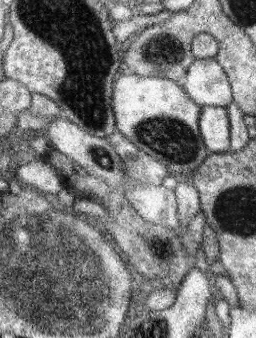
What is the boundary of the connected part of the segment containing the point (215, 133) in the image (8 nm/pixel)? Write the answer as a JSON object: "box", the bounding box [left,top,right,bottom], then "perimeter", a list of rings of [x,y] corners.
{"box":[198,107,230,153],"perimeter":[[[202,107],[198,115],[198,130],[207,151],[227,153],[230,147],[230,129],[227,129],[226,108]]]}

